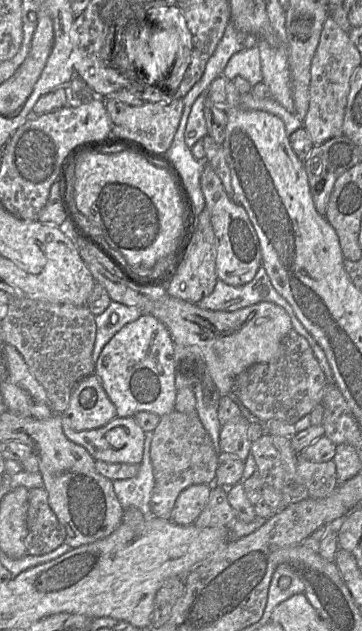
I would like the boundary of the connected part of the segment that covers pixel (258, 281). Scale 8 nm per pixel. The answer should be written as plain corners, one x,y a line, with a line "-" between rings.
262,265
258,268
254,278
250,282
244,285
232,286
218,279
216,281
216,284
212,292
205,298
198,301
196,305
199,308
206,309
206,310
230,312
230,311
236,311
244,307
248,307
250,305
254,305
262,301
275,303
279,305
280,307
282,307
287,312
291,320
292,329
294,329
299,335
303,336
309,343
313,351
313,354
315,358
317,359
319,366
326,378
326,382
334,383
332,370
327,362
324,351
316,342
316,340
313,338
313,336
304,328
301,322
297,319
290,304
274,289
273,285
271,284
268,274

